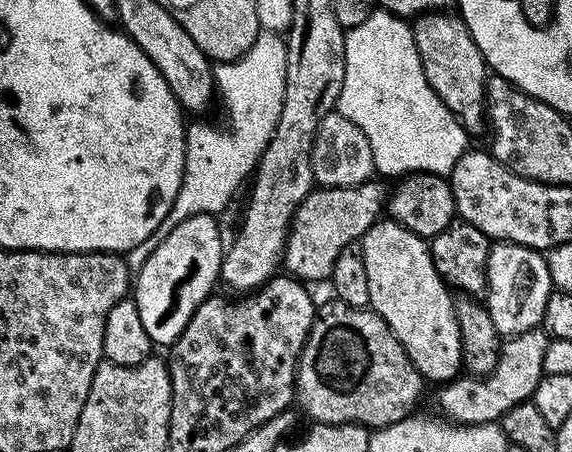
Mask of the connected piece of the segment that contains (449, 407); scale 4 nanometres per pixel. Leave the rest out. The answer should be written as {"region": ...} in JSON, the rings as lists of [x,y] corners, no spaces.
{"region":[[[542,327],[506,337],[499,345],[497,366],[490,374],[482,378],[463,374],[438,389],[442,415],[457,424],[493,423],[513,406],[528,403],[545,374],[545,350],[549,350],[551,339]]]}

